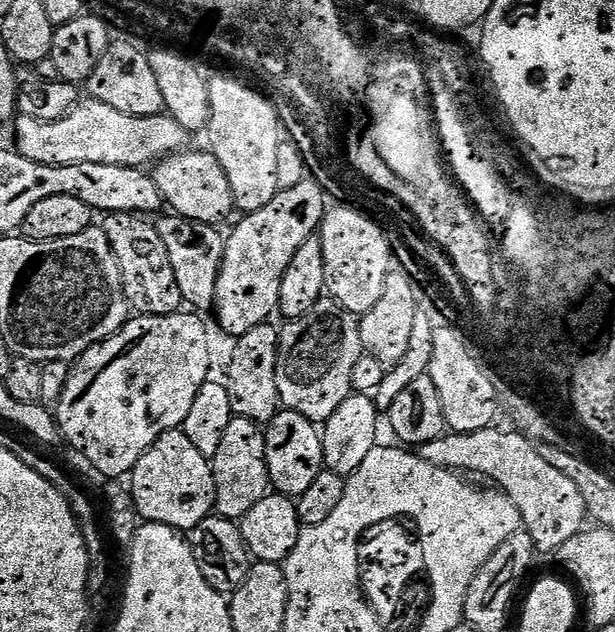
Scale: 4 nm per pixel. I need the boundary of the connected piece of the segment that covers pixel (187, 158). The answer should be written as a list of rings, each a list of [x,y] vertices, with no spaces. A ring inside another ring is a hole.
[[[210,151],[192,152],[173,153],[171,157],[165,157],[163,161],[159,162],[154,169],[156,186],[163,195],[167,206],[170,209],[172,207],[173,214],[191,221],[216,225],[234,209],[230,179],[226,177],[226,171],[222,171],[218,159]]]

